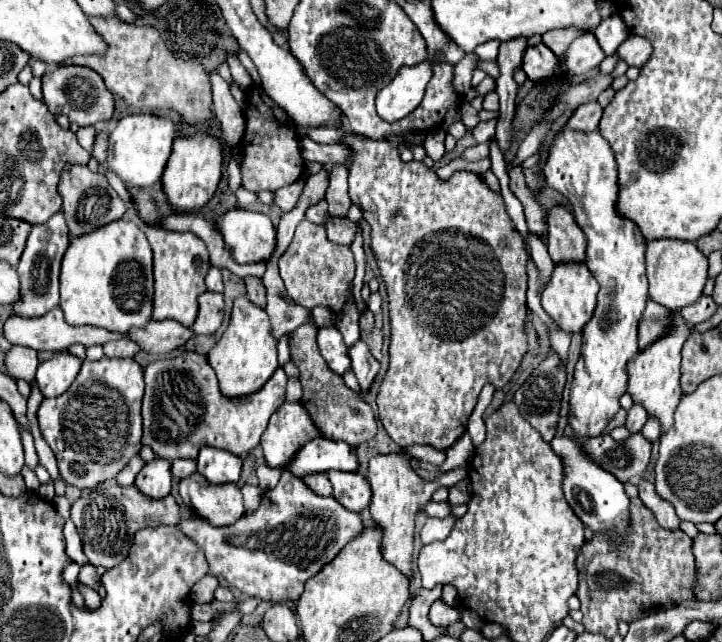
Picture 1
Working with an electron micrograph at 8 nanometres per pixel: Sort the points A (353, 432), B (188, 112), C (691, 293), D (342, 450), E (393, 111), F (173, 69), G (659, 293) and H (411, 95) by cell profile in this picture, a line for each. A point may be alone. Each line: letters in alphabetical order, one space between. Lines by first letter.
A
B F
C G
D
E H

